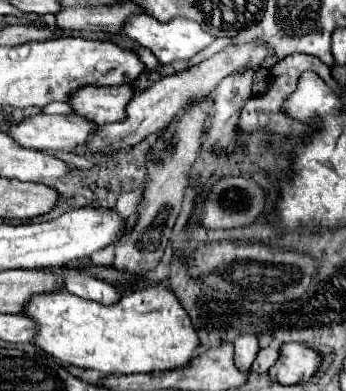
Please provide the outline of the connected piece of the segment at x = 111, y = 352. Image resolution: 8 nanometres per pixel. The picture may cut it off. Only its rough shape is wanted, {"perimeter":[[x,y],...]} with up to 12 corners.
{"perimeter":[[166,285],[108,307],[68,291],[24,309],[36,345],[106,375],[192,365]]}

